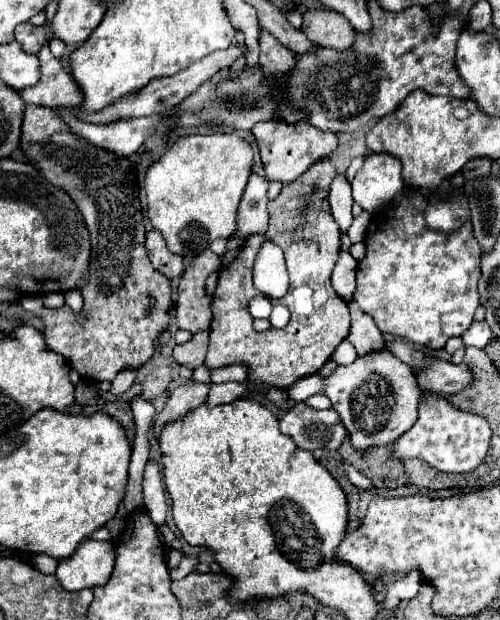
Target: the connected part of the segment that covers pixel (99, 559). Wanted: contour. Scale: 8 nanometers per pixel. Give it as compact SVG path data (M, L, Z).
M82 541L70 557L58 563L56 577L66 591L80 591L84 587L104 585L112 575L114 559L114 543Z

